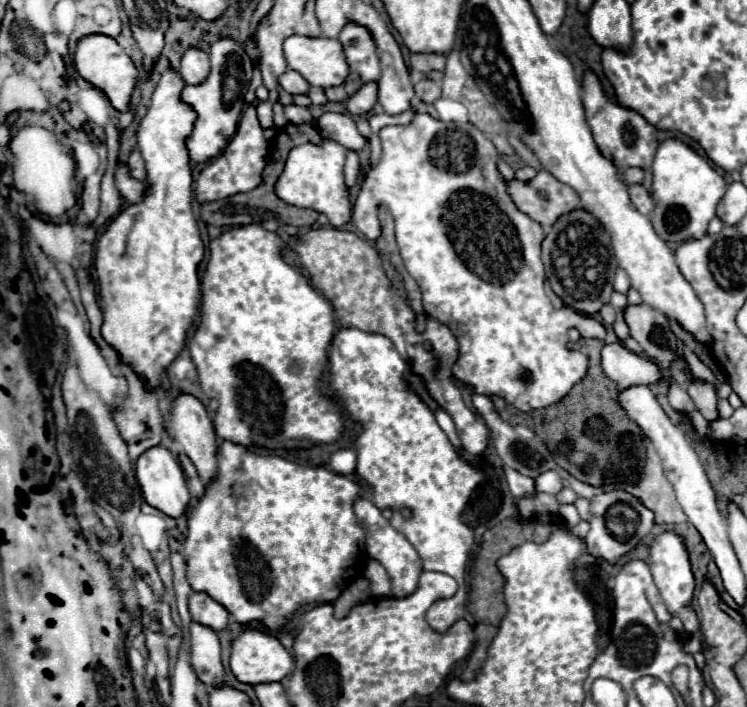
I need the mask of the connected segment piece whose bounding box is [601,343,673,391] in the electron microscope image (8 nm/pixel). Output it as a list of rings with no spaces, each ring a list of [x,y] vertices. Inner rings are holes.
[[[611,343],[603,347],[601,367],[605,375],[611,381],[615,381],[619,391],[625,391],[633,385],[653,385],[673,381],[667,369],[661,369],[651,359],[625,349],[621,343]]]

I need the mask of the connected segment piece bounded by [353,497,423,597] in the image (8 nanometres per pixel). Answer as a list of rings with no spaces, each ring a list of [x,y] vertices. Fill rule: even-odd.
[[[357,497],[353,503],[357,521],[363,525],[365,533],[367,533],[367,553],[369,557],[381,561],[381,565],[387,569],[387,575],[391,579],[391,593],[395,597],[407,597],[409,593],[413,593],[417,589],[417,581],[421,575],[421,559],[417,555],[417,551],[413,549],[413,545],[407,541],[407,537],[403,533],[399,533],[395,527],[391,527],[389,519],[383,517],[381,509],[375,507],[375,503],[367,497]]]

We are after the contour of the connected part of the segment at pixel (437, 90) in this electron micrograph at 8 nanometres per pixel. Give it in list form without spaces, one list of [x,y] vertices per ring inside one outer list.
[[[421,77],[417,83],[415,83],[415,95],[425,101],[425,103],[433,103],[435,99],[441,97],[441,87],[437,81],[429,79],[429,77]]]

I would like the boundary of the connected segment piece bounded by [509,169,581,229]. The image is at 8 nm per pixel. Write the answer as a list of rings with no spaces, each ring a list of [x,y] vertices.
[[[545,169],[531,181],[511,181],[509,195],[517,209],[527,213],[545,229],[551,229],[557,223],[557,217],[581,207],[577,193],[569,185],[559,183]]]

